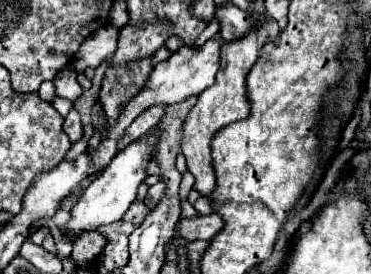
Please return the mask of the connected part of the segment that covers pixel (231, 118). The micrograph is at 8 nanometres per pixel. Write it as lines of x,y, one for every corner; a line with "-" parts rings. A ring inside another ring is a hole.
266,21
266,23
258,23
258,25
260,27
250,31
246,37
242,37
234,43
222,45
222,51
220,51
222,63
220,63
220,71
216,73
216,83
198,95
198,103
192,107
192,111
188,113
188,117
184,121
182,153
188,161
188,171
196,179
194,191
198,191
202,197
210,197
210,193
216,187
216,173
212,167
210,143
222,127
248,117
248,113
250,113
250,99
248,99
248,89
246,89
248,71
258,61
258,55
260,55
258,51
264,47
268,37
278,39
278,33
280,33
280,27
274,21

